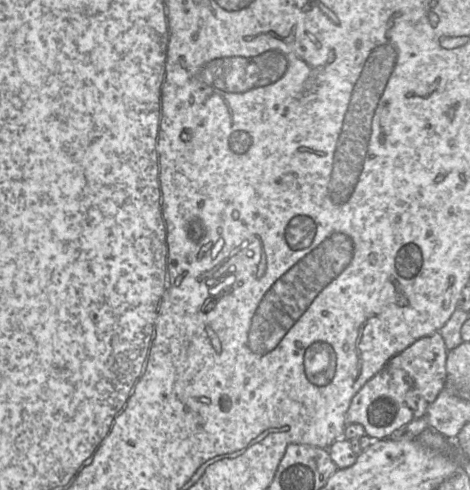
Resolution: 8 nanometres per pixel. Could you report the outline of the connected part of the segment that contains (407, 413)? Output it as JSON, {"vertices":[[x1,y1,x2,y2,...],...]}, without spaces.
{"vertices":[[437,331,416,340,405,350,393,356,383,369,369,379,352,398,346,414,346,424,359,423,364,427,366,436,373,440,381,440,388,438,395,430,407,423,422,418,446,385,447,353,444,339]]}

